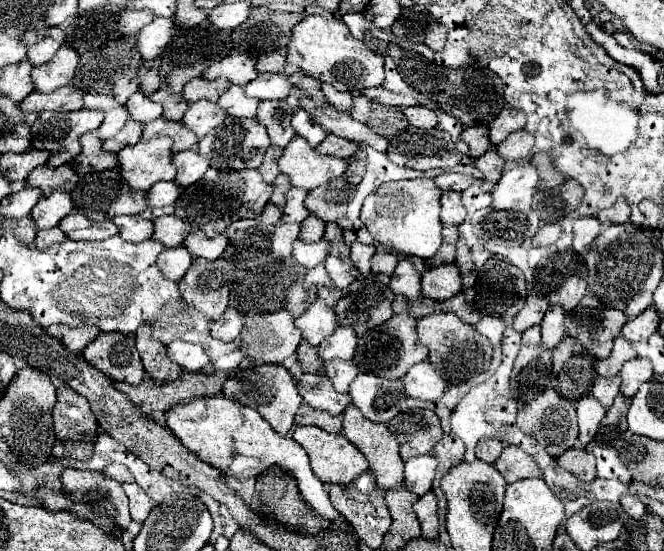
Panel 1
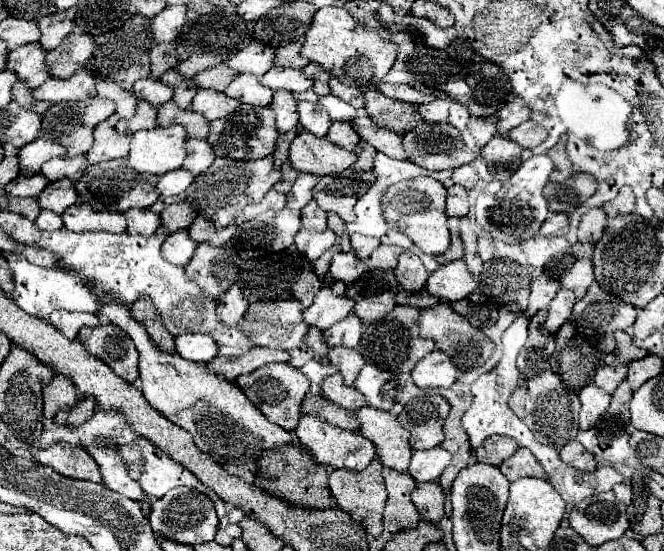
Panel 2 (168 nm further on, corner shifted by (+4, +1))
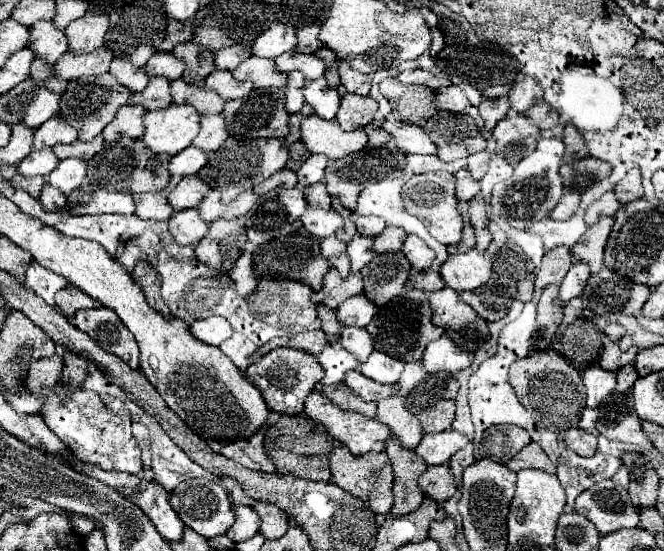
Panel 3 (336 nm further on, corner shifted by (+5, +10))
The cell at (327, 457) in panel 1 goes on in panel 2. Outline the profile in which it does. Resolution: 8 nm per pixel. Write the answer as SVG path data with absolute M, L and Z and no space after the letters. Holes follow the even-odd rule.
M302 415L300 423L296 427L296 437L300 439L300 443L304 443L304 447L308 447L312 451L312 455L316 457L318 463L330 465L334 469L364 471L364 467L370 465L370 461L376 455L374 443L370 443L370 439L362 437L360 431L348 431L348 429L334 427L316 415Z

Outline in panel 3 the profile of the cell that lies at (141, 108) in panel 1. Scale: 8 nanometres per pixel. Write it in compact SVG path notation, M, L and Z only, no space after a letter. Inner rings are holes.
M163 52L163 54L153 54L153 58L149 58L143 70L149 78L165 76L169 82L175 82L183 74L183 64L177 58L173 58L171 52Z

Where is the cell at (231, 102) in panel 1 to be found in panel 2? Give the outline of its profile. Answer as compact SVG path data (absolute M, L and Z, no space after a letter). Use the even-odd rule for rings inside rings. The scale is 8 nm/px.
M242 73L228 85L226 95L232 99L238 99L240 103L246 103L246 105L266 107L272 103L274 91L264 87L260 83L260 77L252 75L252 73Z

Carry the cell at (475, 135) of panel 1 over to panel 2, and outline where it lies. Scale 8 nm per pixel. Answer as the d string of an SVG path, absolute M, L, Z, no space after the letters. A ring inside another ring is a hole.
M472 117L470 133L474 135L478 147L484 147L496 135L496 123L496 117Z

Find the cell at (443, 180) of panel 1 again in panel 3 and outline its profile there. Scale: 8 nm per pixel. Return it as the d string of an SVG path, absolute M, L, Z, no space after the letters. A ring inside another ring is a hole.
M477 152L477 154L471 154L467 158L467 170L471 172L471 176L475 180L481 180L483 174L487 172L487 164L489 164L489 152Z

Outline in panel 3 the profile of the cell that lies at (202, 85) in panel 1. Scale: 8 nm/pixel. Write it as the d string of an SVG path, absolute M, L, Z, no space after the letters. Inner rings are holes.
M235 44L235 46L223 48L223 50L215 52L215 68L233 72L249 56L251 56L251 50L247 44Z

